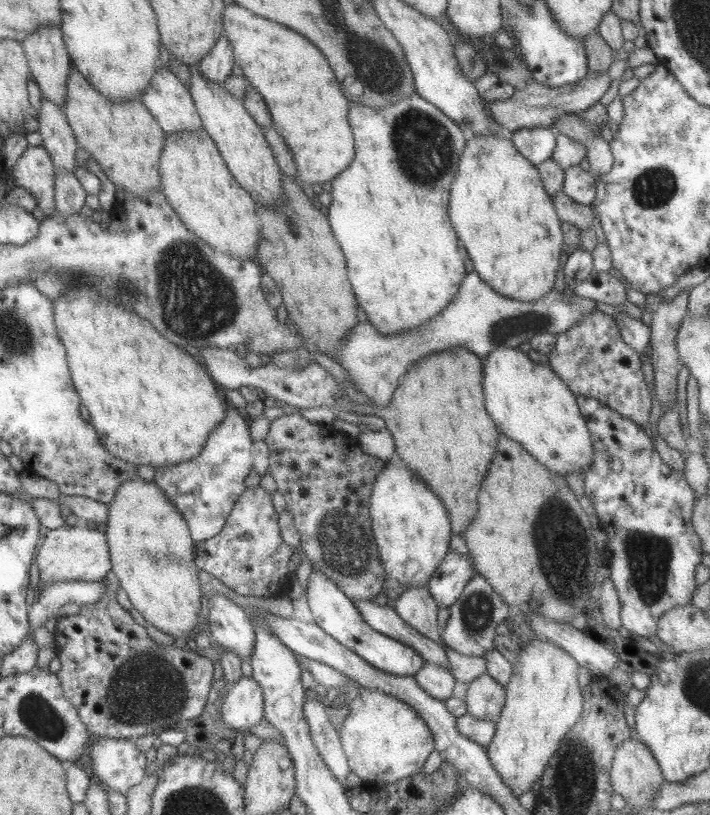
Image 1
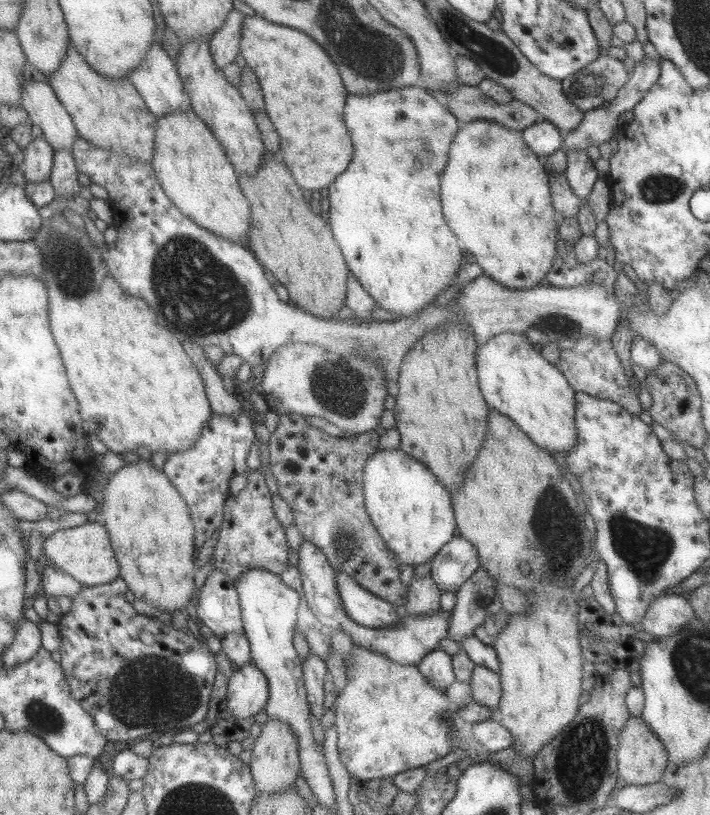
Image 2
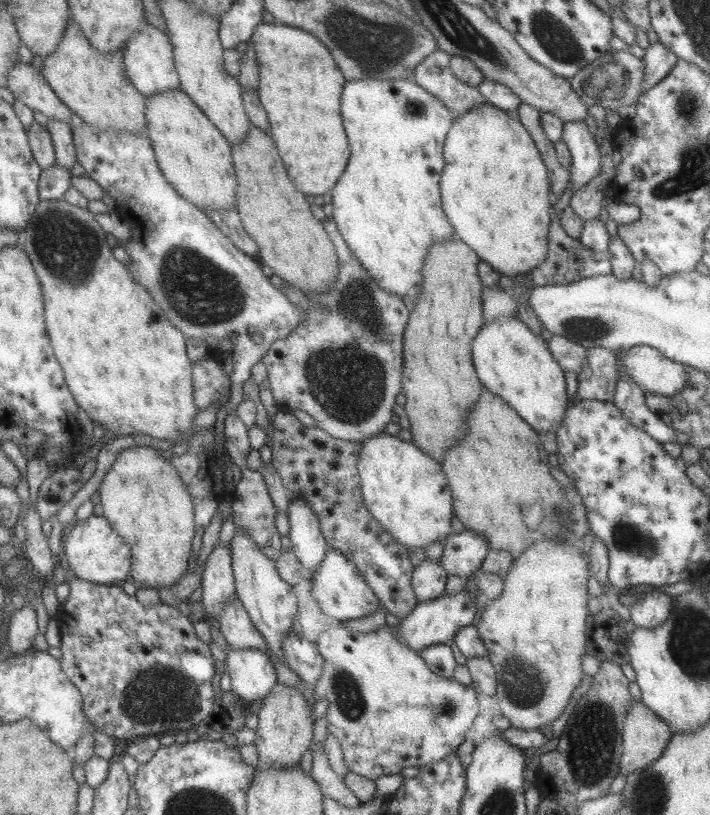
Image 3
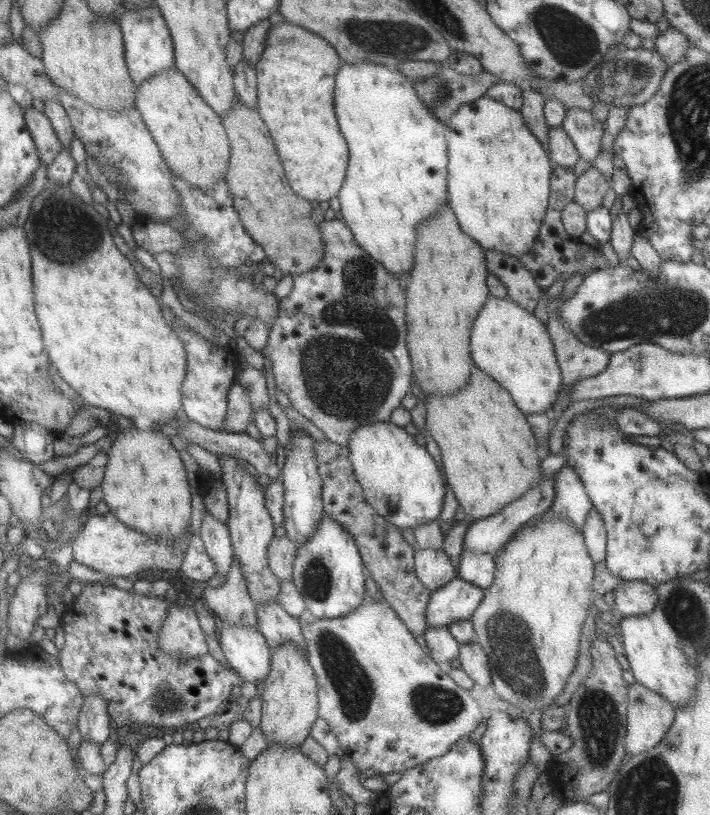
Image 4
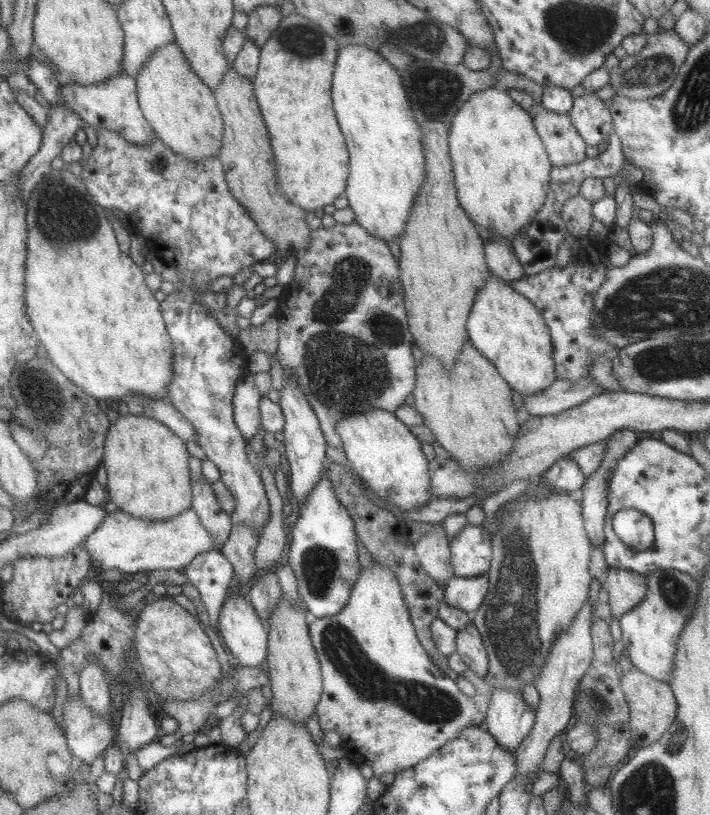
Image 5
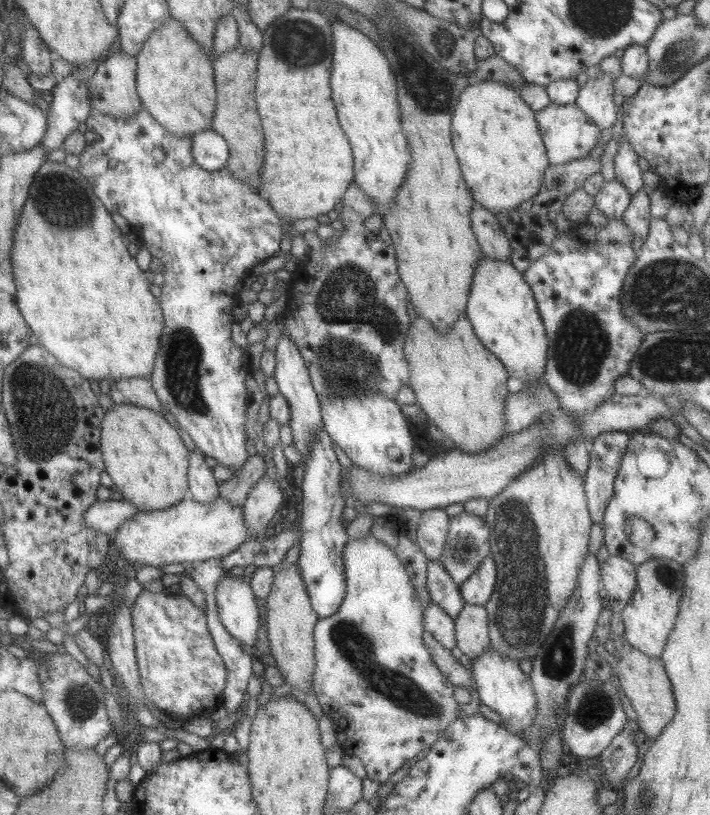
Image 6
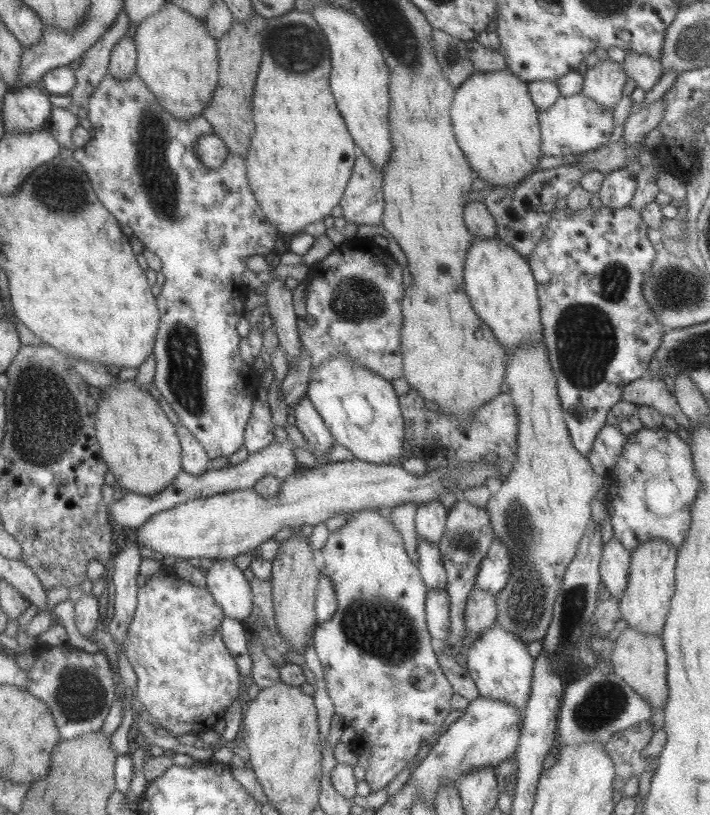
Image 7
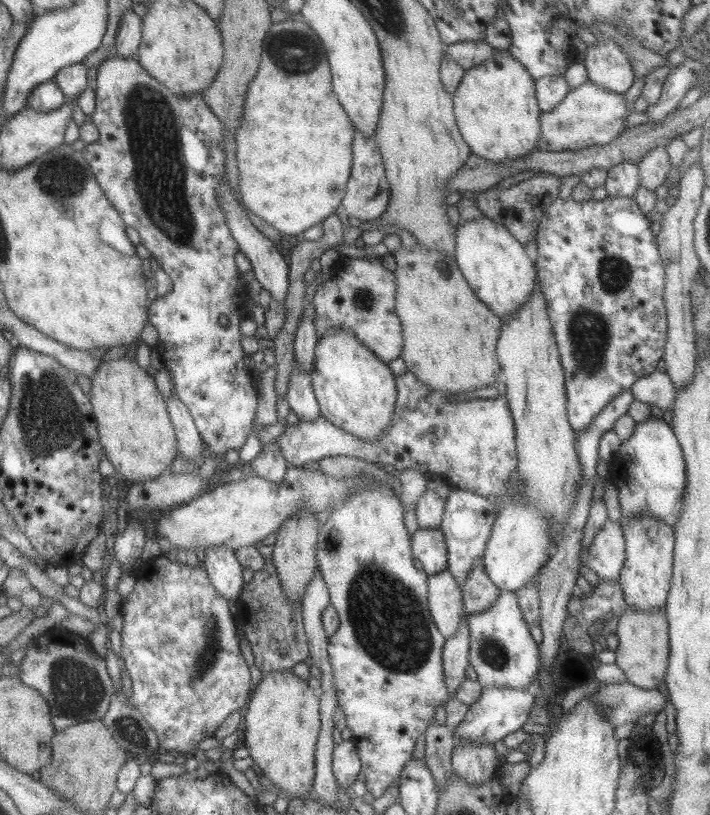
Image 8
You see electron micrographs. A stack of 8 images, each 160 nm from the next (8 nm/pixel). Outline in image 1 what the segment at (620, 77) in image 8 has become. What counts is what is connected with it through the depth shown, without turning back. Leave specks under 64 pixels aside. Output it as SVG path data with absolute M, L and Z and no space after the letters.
M578 164L564 170L563 194L577 204L589 205L595 198L593 172L583 171Z

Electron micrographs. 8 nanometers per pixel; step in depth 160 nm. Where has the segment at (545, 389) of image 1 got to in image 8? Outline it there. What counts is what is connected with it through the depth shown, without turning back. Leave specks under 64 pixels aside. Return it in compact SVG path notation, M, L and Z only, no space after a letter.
M485 216L460 221L456 227L455 238L454 258L465 282L499 320L507 320L531 296L536 282L532 254L502 224L497 224Z

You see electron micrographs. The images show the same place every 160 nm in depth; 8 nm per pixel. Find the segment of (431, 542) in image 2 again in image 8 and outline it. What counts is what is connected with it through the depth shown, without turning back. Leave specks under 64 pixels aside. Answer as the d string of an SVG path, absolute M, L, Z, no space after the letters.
M332 328L318 339L314 350L313 368L309 375L319 414L331 425L353 435L363 443L377 441L389 429L396 400L395 377L387 365L367 350L350 332Z

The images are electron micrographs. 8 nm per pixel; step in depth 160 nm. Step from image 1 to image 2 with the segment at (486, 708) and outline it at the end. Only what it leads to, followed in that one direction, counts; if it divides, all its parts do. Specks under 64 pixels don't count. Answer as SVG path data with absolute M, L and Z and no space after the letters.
M474 665L469 683L472 699L497 713L502 695L499 675L483 666Z

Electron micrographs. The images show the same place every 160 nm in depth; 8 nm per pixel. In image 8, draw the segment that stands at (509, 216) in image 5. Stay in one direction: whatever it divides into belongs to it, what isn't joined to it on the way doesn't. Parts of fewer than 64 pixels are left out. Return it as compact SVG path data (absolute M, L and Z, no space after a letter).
M495 50L485 62L467 69L451 95L455 124L473 155L489 162L505 162L525 156L536 149L540 137L538 118L541 112L534 95L534 80L526 73L522 64L507 53L507 50Z

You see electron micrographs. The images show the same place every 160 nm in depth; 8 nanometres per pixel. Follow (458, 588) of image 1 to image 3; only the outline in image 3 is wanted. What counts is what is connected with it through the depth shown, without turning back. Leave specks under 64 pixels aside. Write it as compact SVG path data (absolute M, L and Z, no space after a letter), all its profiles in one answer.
M466 529L459 534L450 534L443 541L438 563L446 576L466 576L481 566L490 548L481 535Z

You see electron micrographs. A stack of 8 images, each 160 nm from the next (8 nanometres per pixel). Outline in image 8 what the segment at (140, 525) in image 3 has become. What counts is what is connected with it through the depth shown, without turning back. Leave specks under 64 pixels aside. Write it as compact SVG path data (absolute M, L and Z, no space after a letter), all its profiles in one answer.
M125 357L103 361L90 378L88 397L99 443L120 483L147 482L166 473L178 452L166 402L161 398L154 379L155 375L149 375L134 360Z

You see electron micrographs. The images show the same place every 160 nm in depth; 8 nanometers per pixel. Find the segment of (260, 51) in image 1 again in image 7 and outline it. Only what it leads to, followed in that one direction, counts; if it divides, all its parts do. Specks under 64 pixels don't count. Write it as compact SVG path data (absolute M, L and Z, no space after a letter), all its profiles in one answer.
M293 8L281 16L266 19L266 21L267 24L261 33L261 48L263 53L261 55L260 65L258 66L258 73L256 74L252 94L252 119L253 124L255 124L255 134L253 134L253 142L249 144L247 158L244 157L247 166L247 182L249 182L249 188L253 193L254 199L258 202L259 208L263 211L266 220L280 234L299 234L306 224L322 221L339 204L347 182L349 181L350 174L352 173L355 159L359 155L359 148L353 142L349 131L346 129L345 123L337 110L334 98L331 96L330 86L327 86L331 67L329 66L330 52L323 31L318 26L317 21L312 17L312 14L309 12L300 12Z

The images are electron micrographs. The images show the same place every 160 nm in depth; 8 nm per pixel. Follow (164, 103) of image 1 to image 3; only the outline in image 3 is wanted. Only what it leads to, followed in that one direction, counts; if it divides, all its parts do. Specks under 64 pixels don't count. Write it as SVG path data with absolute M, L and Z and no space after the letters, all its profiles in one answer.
M147 23L144 24L142 30L136 32L129 39L129 43L123 47L122 52L127 78L130 80L133 88L145 98L165 90L177 90L180 88L169 38L159 28Z

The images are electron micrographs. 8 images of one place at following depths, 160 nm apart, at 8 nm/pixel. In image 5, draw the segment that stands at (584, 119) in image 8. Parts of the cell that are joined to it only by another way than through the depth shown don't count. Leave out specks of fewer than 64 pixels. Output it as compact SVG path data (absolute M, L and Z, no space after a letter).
M540 108L532 123L553 167L581 162L586 157L587 145L576 133L568 113L555 114Z

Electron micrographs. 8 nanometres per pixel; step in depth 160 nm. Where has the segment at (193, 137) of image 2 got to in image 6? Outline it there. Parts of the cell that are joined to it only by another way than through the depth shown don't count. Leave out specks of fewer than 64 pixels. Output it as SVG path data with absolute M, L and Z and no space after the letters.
M170 18L161 26L154 28L149 37L145 39L145 43L141 45L141 51L135 58L136 93L142 108L153 117L157 124L165 129L167 134L175 138L192 137L196 132L211 128L216 109L216 88L212 69L213 54L203 53L201 47L189 37L188 32L180 22Z

